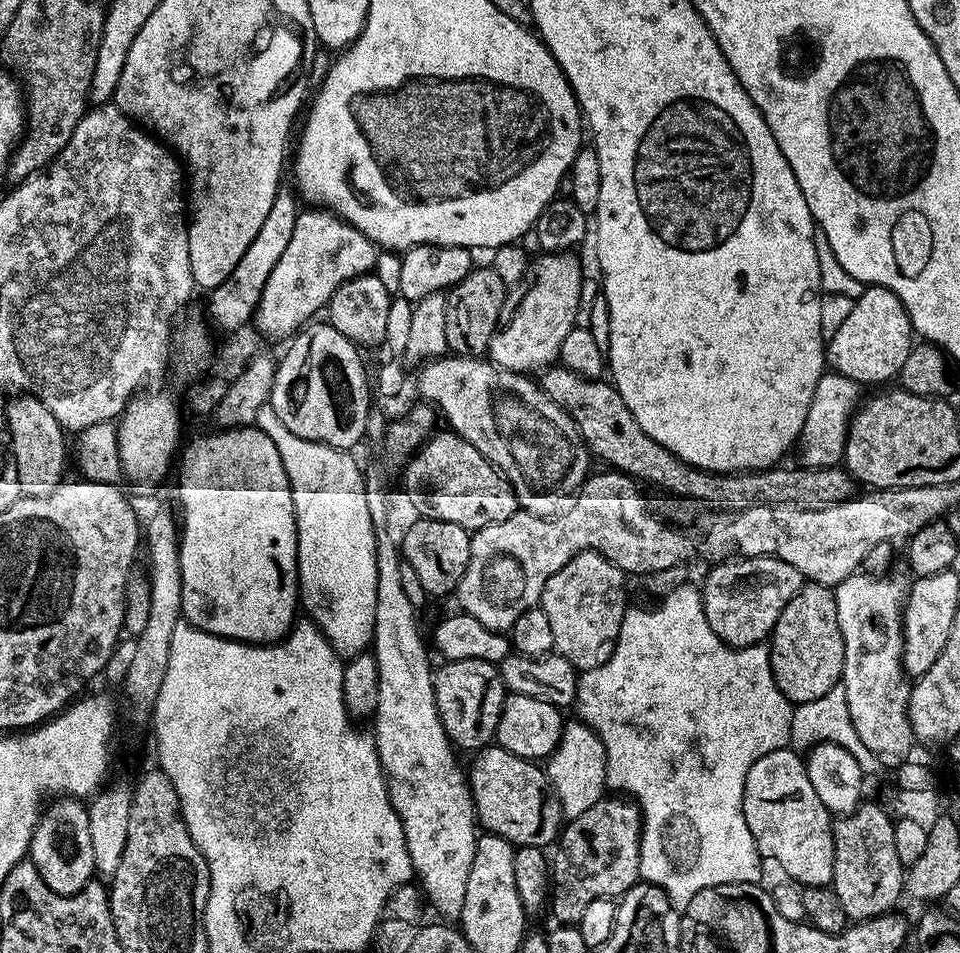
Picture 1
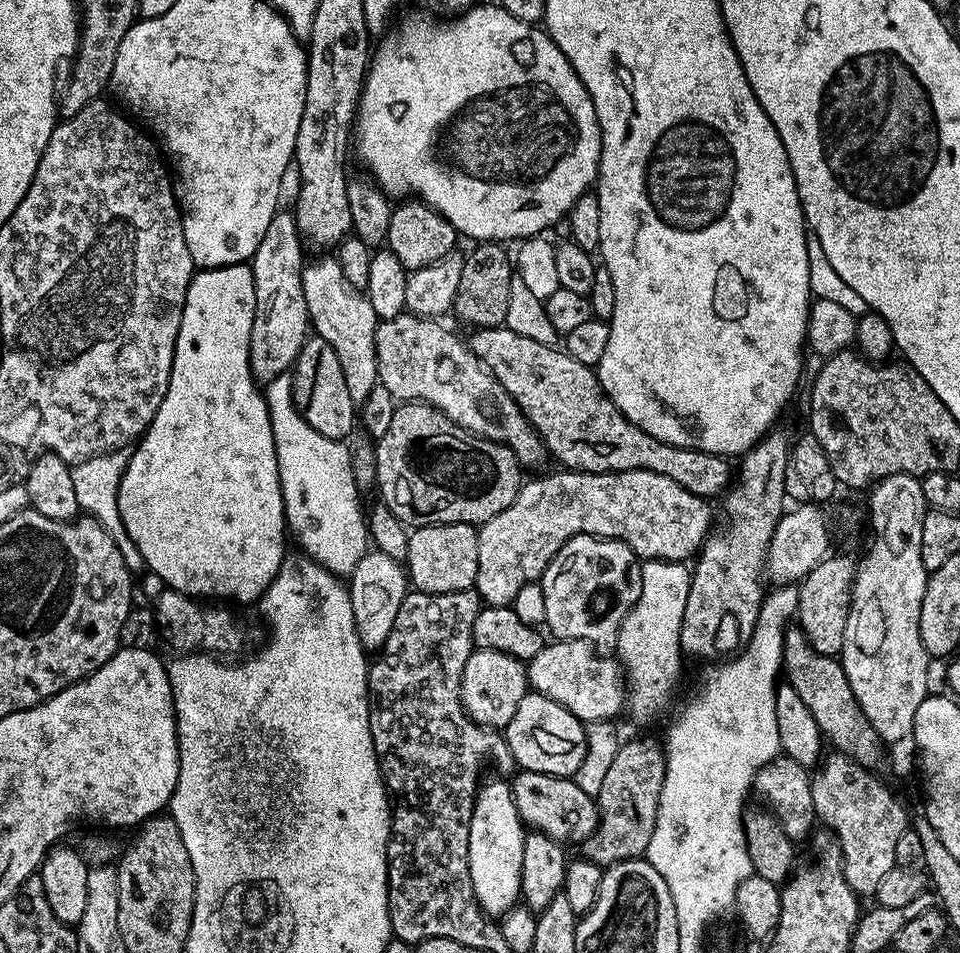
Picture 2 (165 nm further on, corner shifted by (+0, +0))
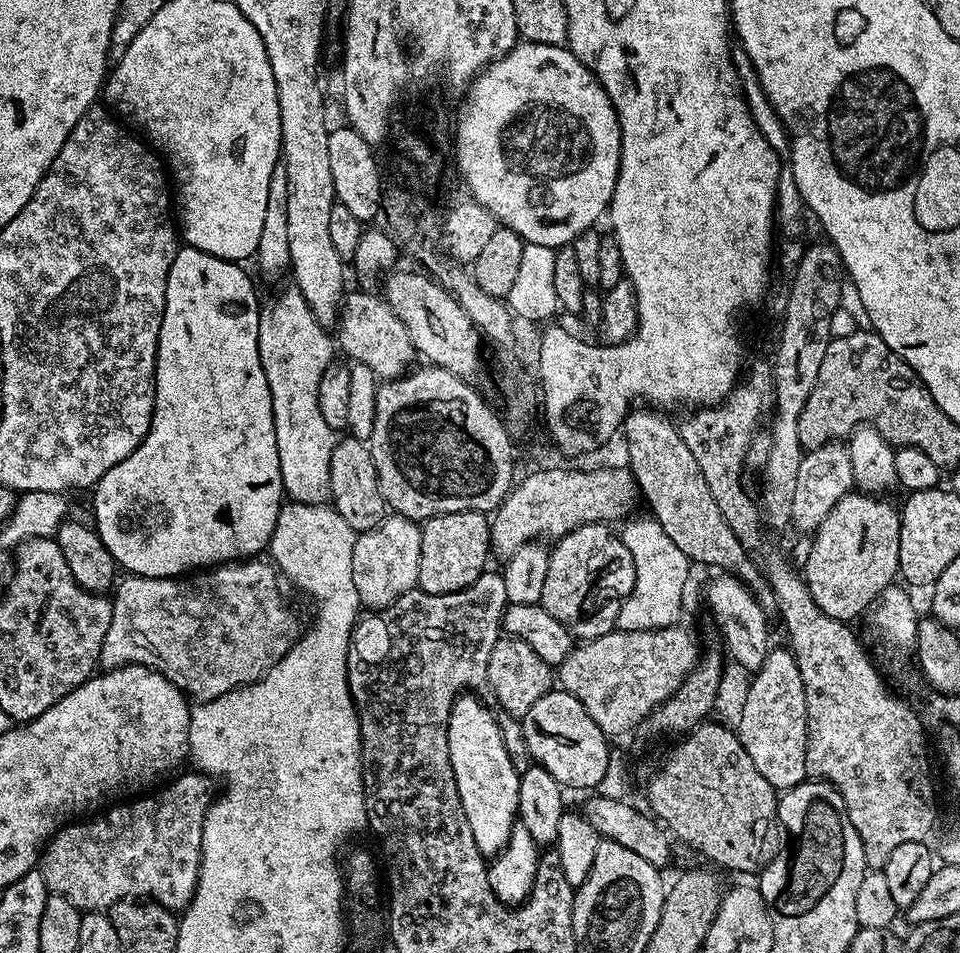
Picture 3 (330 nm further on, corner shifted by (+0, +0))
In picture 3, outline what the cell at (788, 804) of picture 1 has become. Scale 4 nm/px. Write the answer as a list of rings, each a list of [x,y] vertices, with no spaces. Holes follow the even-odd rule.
[[[773,647],[759,671],[752,677],[752,685],[740,708],[738,735],[746,754],[758,766],[758,774],[777,790],[787,790],[804,783],[806,770],[806,742],[808,741],[808,707],[802,674],[787,647]]]

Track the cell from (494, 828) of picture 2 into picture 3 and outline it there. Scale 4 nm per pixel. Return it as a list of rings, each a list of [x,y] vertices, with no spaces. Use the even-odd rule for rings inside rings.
[[[462,694],[454,702],[448,723],[448,745],[450,762],[454,766],[454,778],[458,782],[458,798],[462,798],[462,810],[466,814],[466,822],[470,822],[474,842],[485,858],[495,858],[506,846],[511,828],[518,821],[516,811],[520,773],[514,770],[510,754],[506,754],[506,742],[502,742],[502,730],[498,726],[493,709],[488,709],[476,696],[479,695]]]

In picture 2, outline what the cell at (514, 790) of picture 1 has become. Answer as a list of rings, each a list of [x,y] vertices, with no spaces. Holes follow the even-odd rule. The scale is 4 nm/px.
[[[520,770],[511,777],[510,783],[514,806],[518,806],[520,820],[529,829],[576,846],[583,845],[584,840],[594,834],[600,821],[600,812],[596,808],[594,797],[586,794],[576,784],[575,779]]]

